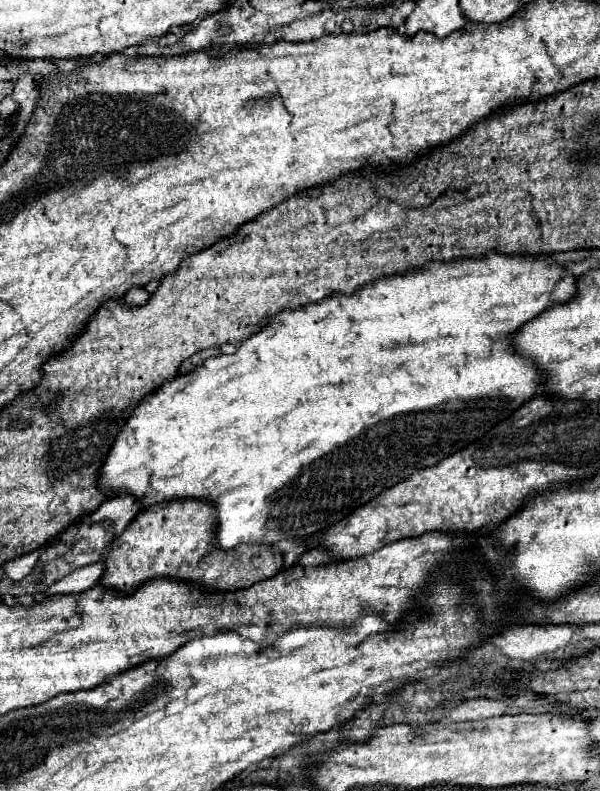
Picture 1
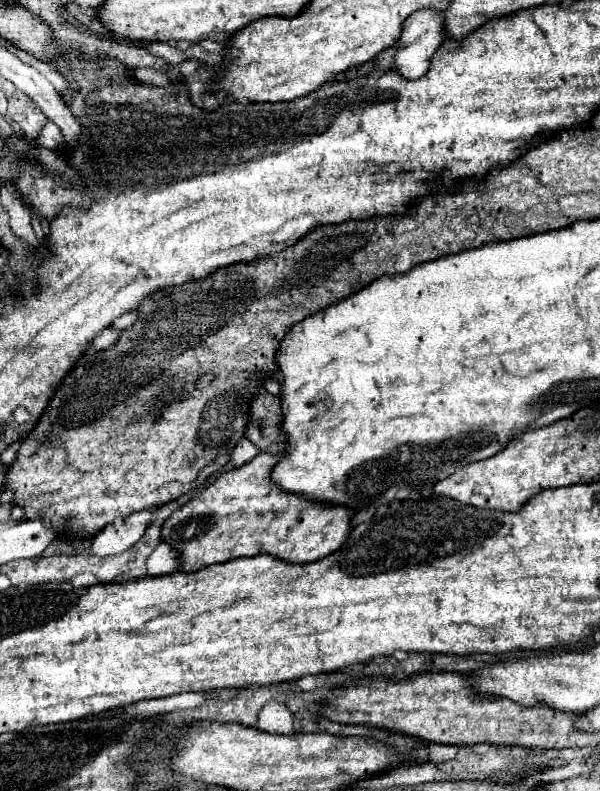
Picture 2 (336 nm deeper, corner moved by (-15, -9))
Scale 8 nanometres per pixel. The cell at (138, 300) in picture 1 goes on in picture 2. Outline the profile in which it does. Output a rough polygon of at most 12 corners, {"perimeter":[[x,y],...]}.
{"perimeter":[[106,328],[94,338],[94,350],[108,348],[120,338],[120,330]]}

